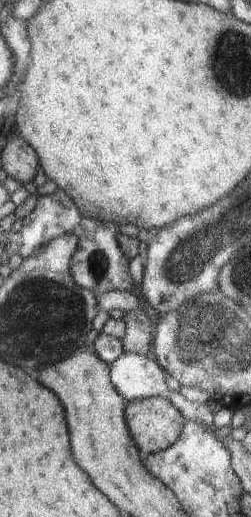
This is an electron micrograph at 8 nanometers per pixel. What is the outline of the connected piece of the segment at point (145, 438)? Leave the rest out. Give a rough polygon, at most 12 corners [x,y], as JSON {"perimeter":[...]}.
{"perimeter":[[161,396],[126,402],[127,431],[142,459],[169,447],[184,417]]}

